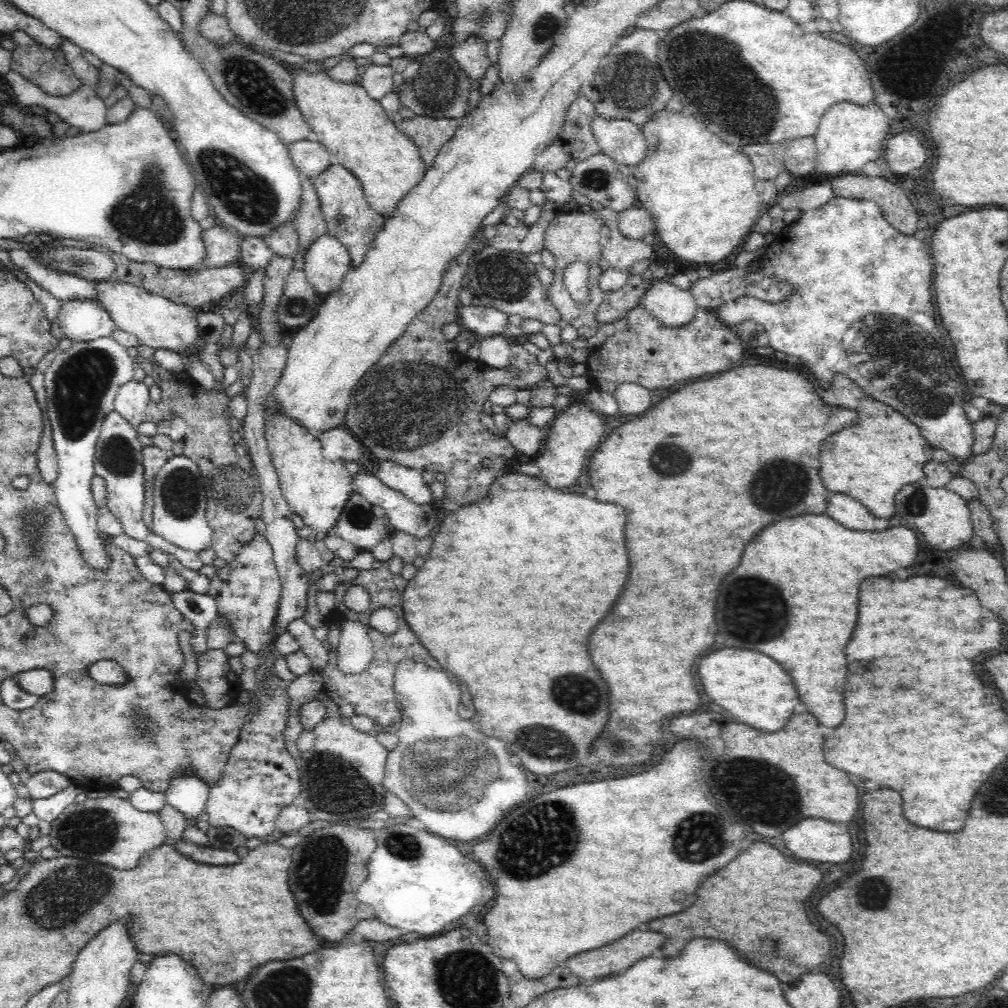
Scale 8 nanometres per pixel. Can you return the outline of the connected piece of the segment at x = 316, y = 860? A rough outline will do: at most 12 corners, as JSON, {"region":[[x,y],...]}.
{"region":[[336,824],[292,848],[290,888],[316,934],[362,918],[377,831]]}

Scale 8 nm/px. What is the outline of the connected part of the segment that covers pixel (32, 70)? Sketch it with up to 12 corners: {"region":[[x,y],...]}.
{"region":[[22,28],[9,68],[52,98],[82,90],[71,66]]}

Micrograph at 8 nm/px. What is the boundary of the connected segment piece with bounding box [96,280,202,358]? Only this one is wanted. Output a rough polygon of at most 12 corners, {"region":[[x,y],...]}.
{"region":[[112,280],[96,288],[139,345],[201,354],[193,309]]}

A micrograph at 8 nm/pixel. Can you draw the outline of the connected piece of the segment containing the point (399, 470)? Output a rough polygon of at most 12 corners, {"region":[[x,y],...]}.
{"region":[[392,461],[376,476],[414,504],[435,503],[429,486],[413,468]]}

